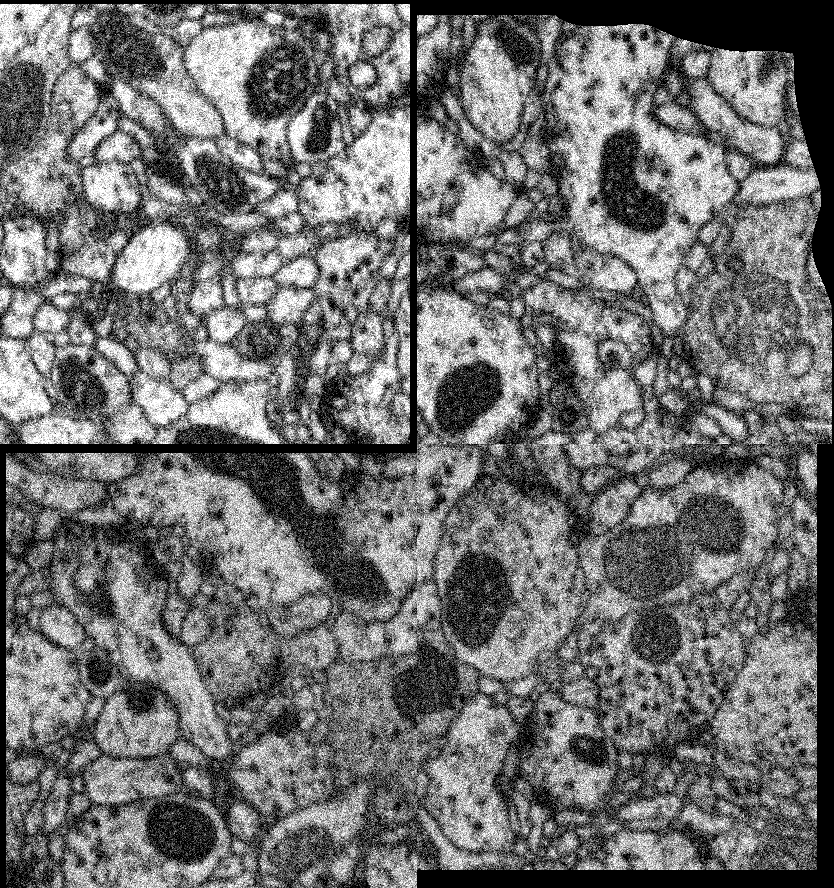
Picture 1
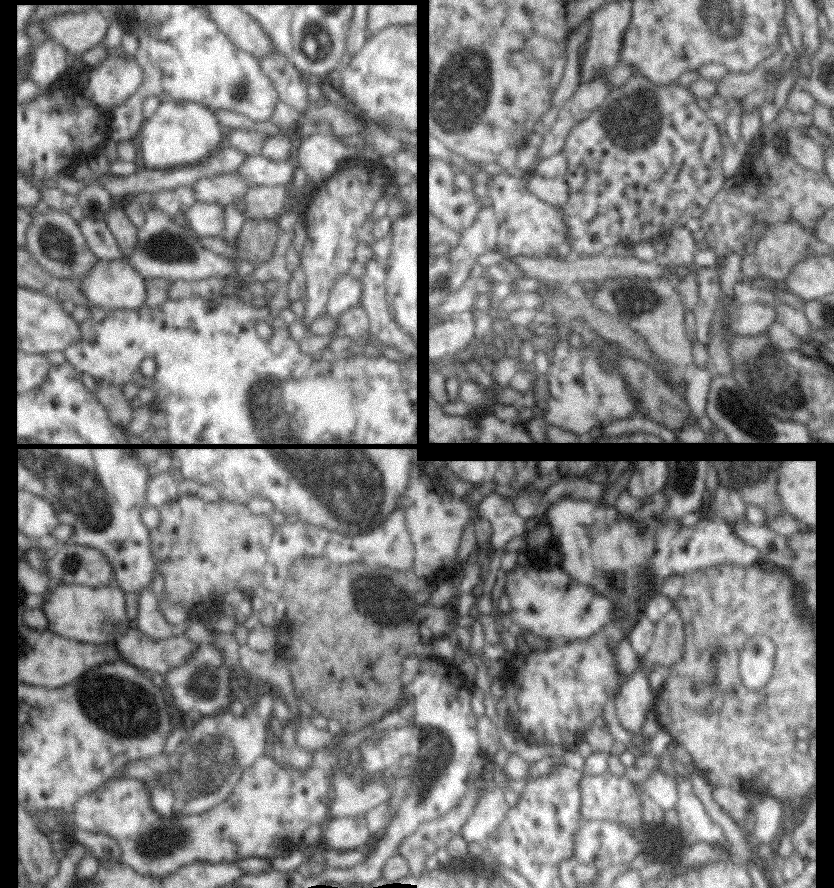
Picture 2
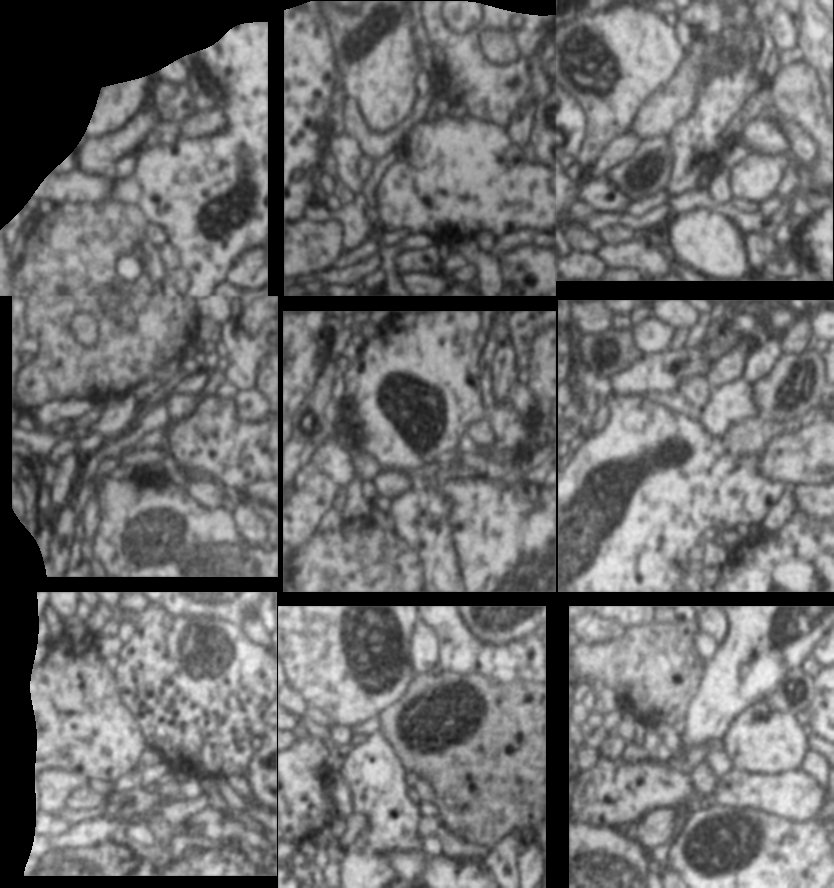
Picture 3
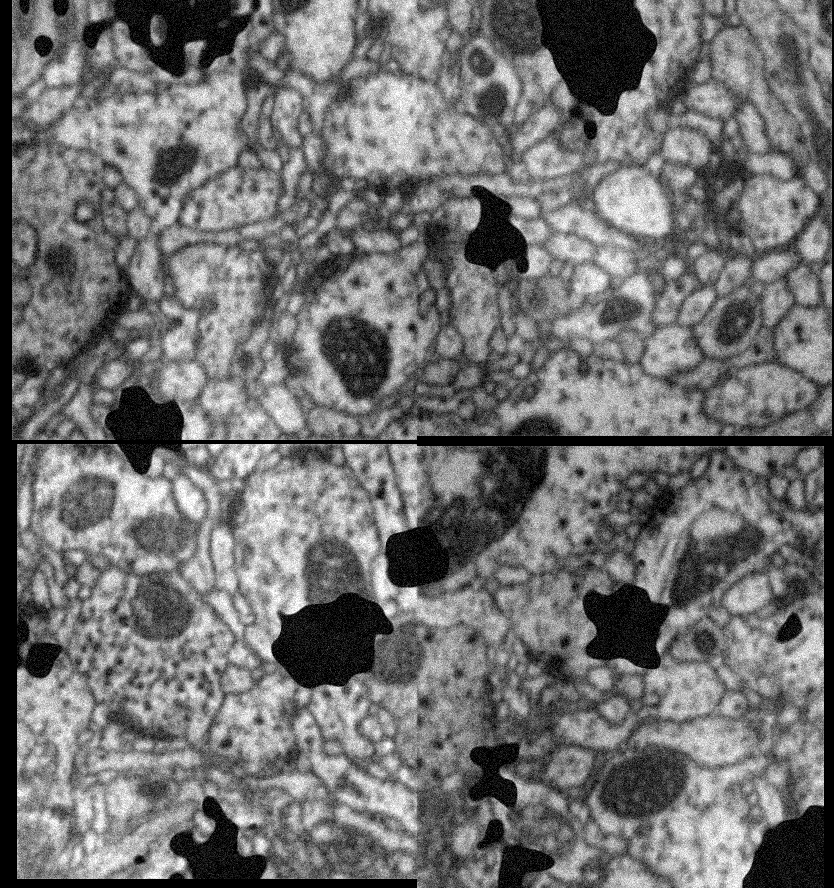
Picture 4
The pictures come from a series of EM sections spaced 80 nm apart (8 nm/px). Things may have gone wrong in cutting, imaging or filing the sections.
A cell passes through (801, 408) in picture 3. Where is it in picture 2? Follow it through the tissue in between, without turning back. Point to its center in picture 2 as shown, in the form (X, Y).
(56, 242)

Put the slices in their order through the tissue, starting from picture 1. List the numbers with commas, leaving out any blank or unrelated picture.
1, 3, 4, 2

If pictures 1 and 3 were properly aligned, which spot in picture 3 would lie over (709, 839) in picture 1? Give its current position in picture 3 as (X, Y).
(149, 853)

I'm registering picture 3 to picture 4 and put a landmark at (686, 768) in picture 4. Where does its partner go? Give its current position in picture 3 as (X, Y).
(775, 823)

